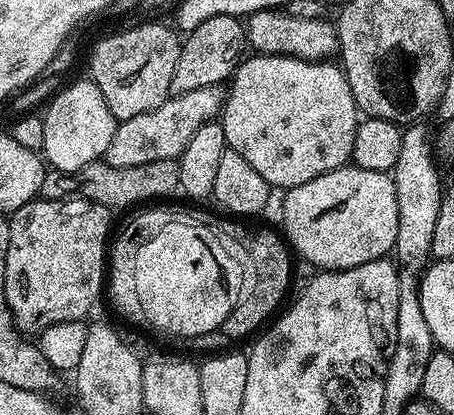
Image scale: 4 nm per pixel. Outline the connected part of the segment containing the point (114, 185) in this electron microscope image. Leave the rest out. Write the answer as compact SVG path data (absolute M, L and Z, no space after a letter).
M176 159L153 160L153 164L137 164L133 168L115 168L106 160L89 163L75 175L68 176L59 170L48 169L41 180L39 194L44 198L61 200L68 197L69 192L78 191L84 198L106 206L112 212L127 210L138 202L151 204L154 198L167 198L179 190L179 163Z

